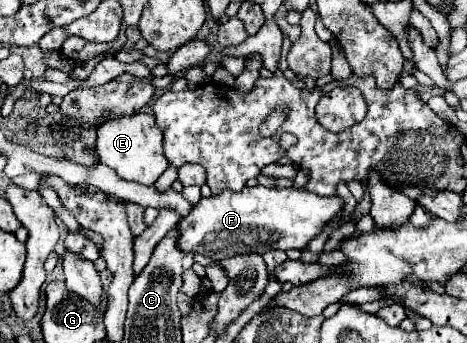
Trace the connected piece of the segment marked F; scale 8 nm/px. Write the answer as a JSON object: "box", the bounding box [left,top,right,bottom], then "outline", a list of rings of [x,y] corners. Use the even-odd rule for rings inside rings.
{"box":[177,188,343,262],"outline":[[[243,188],[241,192],[225,190],[217,196],[201,198],[193,210],[177,222],[177,248],[193,250],[215,262],[237,254],[265,254],[269,250],[303,250],[325,224],[337,216],[343,206],[339,196],[317,196],[303,188]]]}

